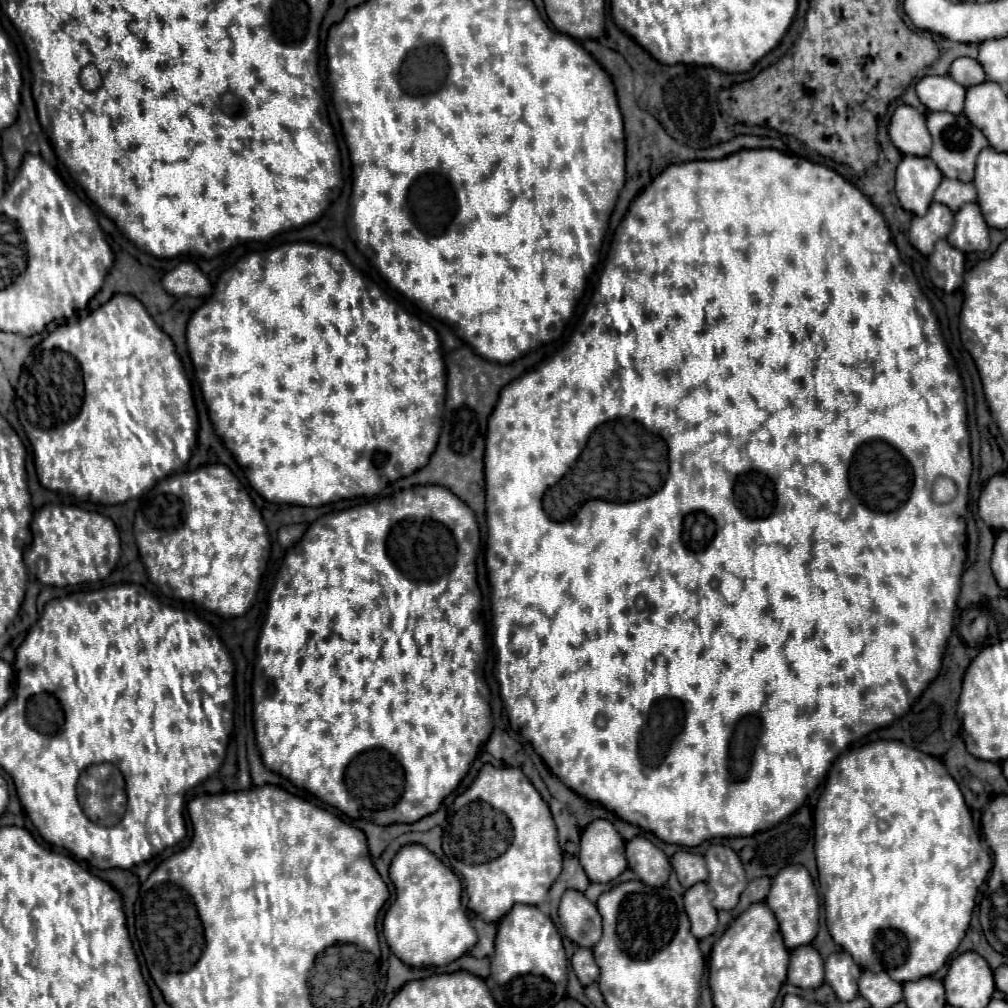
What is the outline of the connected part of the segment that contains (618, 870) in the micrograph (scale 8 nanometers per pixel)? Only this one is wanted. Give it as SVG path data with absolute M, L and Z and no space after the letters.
M595 819L587 825L581 835L579 861L595 883L607 883L627 869L625 841L611 821Z

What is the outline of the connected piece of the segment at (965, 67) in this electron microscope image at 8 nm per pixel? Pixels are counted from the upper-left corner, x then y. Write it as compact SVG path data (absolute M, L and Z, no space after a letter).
M959 57L959 59L955 59L953 65L951 65L951 69L949 69L949 75L957 83L961 83L965 87L977 85L977 83L985 81L985 73L983 73L979 61L971 59L971 57Z

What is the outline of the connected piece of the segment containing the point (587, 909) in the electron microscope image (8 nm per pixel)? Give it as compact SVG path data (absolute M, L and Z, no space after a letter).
M567 889L559 903L559 917L567 937L585 947L593 947L601 937L601 915L581 891Z

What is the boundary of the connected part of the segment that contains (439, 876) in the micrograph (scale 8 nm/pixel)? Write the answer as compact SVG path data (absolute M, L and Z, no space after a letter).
M403 845L389 867L389 879L395 885L395 901L389 905L385 919L383 919L383 935L391 951L409 967L425 967L425 965L447 965L461 955L465 955L475 943L477 935L461 907L461 881L459 877L443 865L425 845Z

